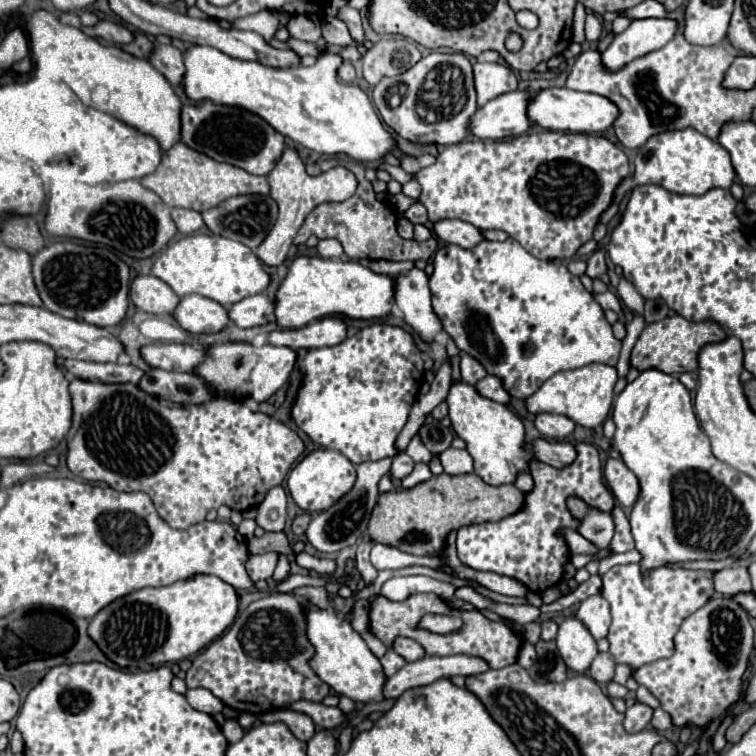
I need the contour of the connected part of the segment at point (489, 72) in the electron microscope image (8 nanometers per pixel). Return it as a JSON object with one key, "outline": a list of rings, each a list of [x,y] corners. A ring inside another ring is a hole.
{"outline":[[[474,63],[474,85],[478,93],[478,107],[490,99],[516,91],[518,79],[514,71],[500,63]]]}

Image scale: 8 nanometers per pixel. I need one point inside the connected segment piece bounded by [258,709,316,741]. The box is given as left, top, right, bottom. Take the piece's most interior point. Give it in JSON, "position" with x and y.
{"position":[301,725]}

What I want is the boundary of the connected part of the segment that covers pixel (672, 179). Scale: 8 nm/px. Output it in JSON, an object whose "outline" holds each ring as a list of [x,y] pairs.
{"outline":[[[682,129],[682,131],[664,131],[646,141],[640,147],[638,157],[634,161],[634,173],[622,180],[614,192],[614,202],[620,203],[626,193],[637,185],[654,183],[664,187],[670,193],[680,195],[704,195],[714,187],[728,189],[734,183],[734,169],[730,163],[730,155],[720,143],[700,135],[696,129]]]}

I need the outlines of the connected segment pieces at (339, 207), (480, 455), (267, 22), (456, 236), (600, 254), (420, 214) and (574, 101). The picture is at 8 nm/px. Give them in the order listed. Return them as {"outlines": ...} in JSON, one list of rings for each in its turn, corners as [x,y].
{"outlines":[[[[326,159],[314,165],[308,165],[308,173],[310,175],[320,175],[324,171],[328,171],[330,167],[342,165],[346,169],[350,169],[356,179],[358,179],[358,189],[356,193],[342,201],[342,203],[322,203],[318,205],[302,223],[298,235],[294,237],[294,245],[302,245],[306,243],[306,239],[310,235],[316,235],[318,239],[338,239],[346,251],[346,255],[352,261],[358,259],[388,259],[388,261],[416,261],[416,259],[430,259],[436,249],[438,249],[438,241],[432,237],[428,241],[406,241],[396,233],[396,213],[392,209],[388,209],[382,201],[376,199],[376,193],[372,189],[372,183],[364,177],[364,167],[356,161],[350,159]]],[[[464,381],[452,383],[446,403],[452,427],[456,435],[466,441],[466,449],[474,459],[474,473],[480,475],[488,485],[514,483],[520,471],[528,471],[524,449],[524,425],[506,405],[482,397],[474,385],[468,385]]],[[[260,11],[252,17],[244,17],[232,23],[232,27],[236,29],[248,29],[248,31],[256,31],[256,33],[270,33],[268,39],[272,39],[272,33],[276,33],[276,29],[280,29],[280,21],[278,21],[278,11]]],[[[442,219],[442,221],[436,221],[432,225],[432,231],[434,231],[434,235],[440,241],[454,243],[454,245],[460,245],[464,249],[474,247],[476,243],[480,243],[484,239],[476,227],[472,227],[470,223],[464,223],[460,219]]],[[[596,249],[590,257],[588,257],[588,269],[586,275],[590,279],[602,279],[604,283],[608,281],[608,269],[606,269],[606,251],[604,249]]],[[[416,201],[416,203],[412,203],[404,213],[402,213],[402,217],[404,219],[408,219],[412,225],[428,225],[428,213],[426,213],[426,207],[420,203],[420,201]]],[[[550,87],[532,95],[528,101],[528,119],[534,125],[550,131],[572,131],[572,133],[600,133],[612,127],[618,117],[618,107],[602,95],[580,93],[568,87]]]]}

